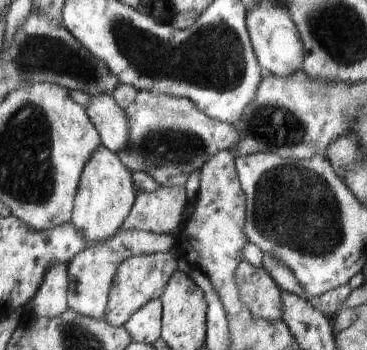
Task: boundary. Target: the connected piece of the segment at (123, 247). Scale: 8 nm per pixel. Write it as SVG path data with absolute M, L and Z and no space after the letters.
M121 230L105 242L85 247L68 266L68 308L75 310L81 316L105 321L108 294L121 262L133 256L167 253L173 250L173 247L175 247L175 239L172 235L143 230Z

